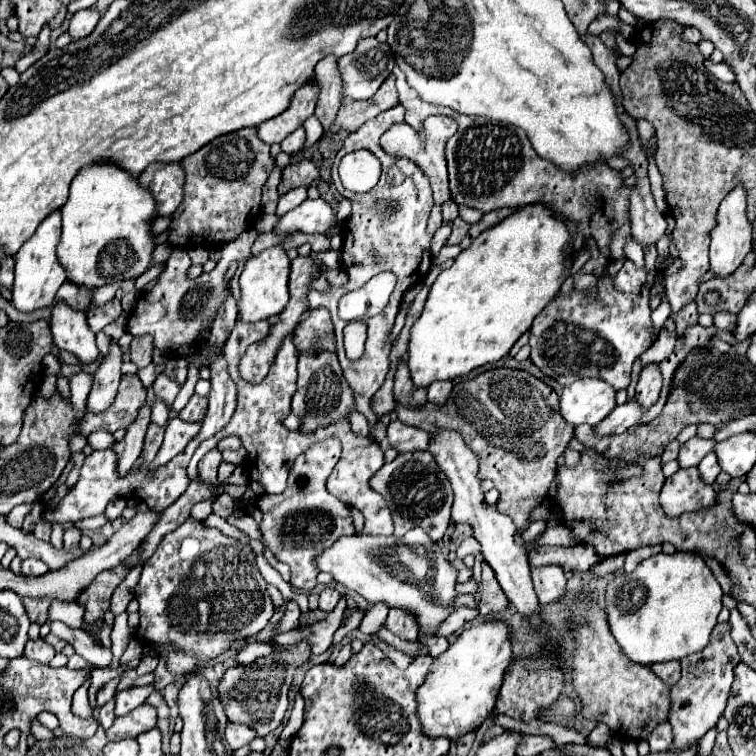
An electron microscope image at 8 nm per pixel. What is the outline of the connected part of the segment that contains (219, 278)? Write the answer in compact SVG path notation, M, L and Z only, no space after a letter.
M252 229L244 231L238 239L222 247L222 259L216 263L216 267L210 273L202 273L196 279L187 277L186 264L191 264L187 251L175 247L154 289L142 293L142 297L138 299L138 305L128 319L128 333L132 333L134 337L142 337L146 333L152 335L154 347L168 355L178 355L178 351L186 345L192 347L200 339L204 323L216 319L224 299L230 295L230 283L226 283L224 279L228 267L234 261L240 261L240 263L246 261L252 255L250 247L254 241L256 241L256 233Z

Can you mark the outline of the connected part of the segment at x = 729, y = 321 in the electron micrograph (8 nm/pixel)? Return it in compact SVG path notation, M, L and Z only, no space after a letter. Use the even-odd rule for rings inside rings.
M716 313L714 315L714 325L718 327L718 329L726 329L726 331L734 331L734 327L736 327L736 315L732 315L732 313Z

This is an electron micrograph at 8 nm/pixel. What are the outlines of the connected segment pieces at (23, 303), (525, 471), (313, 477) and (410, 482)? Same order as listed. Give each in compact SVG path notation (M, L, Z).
M54 209L52 215L48 215L36 229L36 233L22 245L22 249L16 253L16 267L14 267L14 289L12 289L12 305L18 311L34 311L42 307L50 307L54 303L54 297L60 289L60 285L66 281L66 271L62 271L62 265L58 263L58 239L60 239L60 209Z
M488 369L472 379L456 381L452 387L452 393L444 405L436 405L426 401L424 407L402 407L402 403L396 403L398 419L416 425L424 431L434 431L436 427L454 429L464 437L464 443L478 455L480 459L480 479L492 479L496 489L500 491L500 499L496 503L496 509L508 517L512 517L518 533L522 533L528 527L530 511L540 505L550 489L550 483L556 475L556 459L564 453L568 441L572 439L574 427L558 415L558 395L552 387L548 387L544 381L536 379L528 371L522 369Z
M330 439L310 447L294 461L284 493L262 495L246 507L246 513L258 521L266 547L276 555L278 561L290 565L290 583L294 587L316 587L318 569L310 567L310 557L326 549L326 545L332 545L340 535L354 535L350 507L326 491L326 479L330 469L334 467L334 457L340 457L338 439Z
M414 451L414 453L398 453L392 463L386 463L380 471L374 473L370 479L370 487L380 493L394 519L394 537L406 535L410 529L420 527L424 529L432 541L440 541L444 531L450 525L450 507L452 507L452 489L444 473L428 451Z

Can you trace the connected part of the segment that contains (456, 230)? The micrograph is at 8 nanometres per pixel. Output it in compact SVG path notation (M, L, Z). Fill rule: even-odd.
M460 217L454 219L454 221L452 221L452 233L450 233L450 237L448 237L448 245L458 245L458 243L464 239L468 227L470 227L470 225L464 223Z

